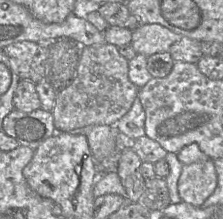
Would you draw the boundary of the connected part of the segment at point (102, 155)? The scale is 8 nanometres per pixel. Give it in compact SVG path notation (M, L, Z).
M89 125L69 131L87 138L91 154L98 165L98 177L101 173L117 171L119 151L121 151L120 133L113 125Z

